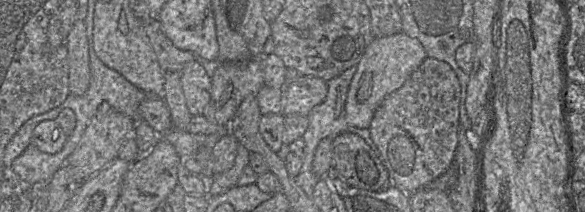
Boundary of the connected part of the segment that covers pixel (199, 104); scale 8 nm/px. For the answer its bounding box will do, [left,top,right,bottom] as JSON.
[180,59,212,116]

